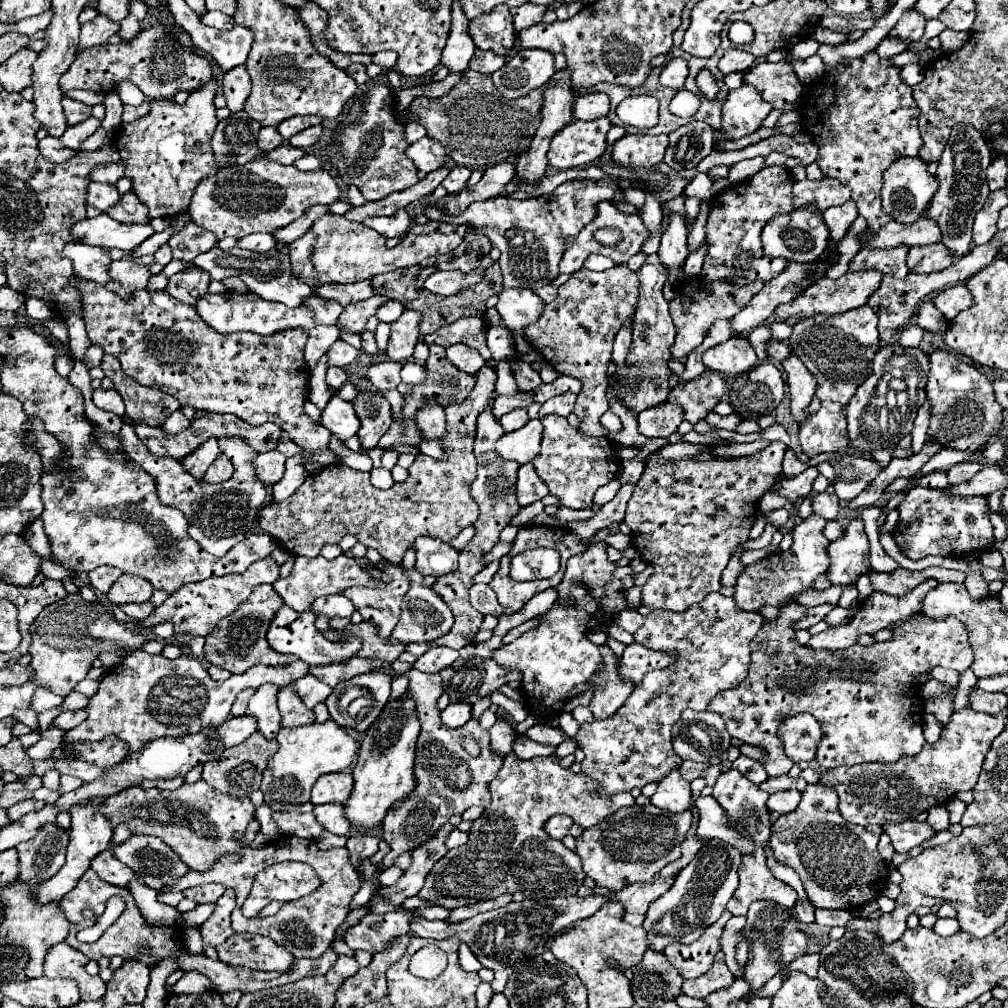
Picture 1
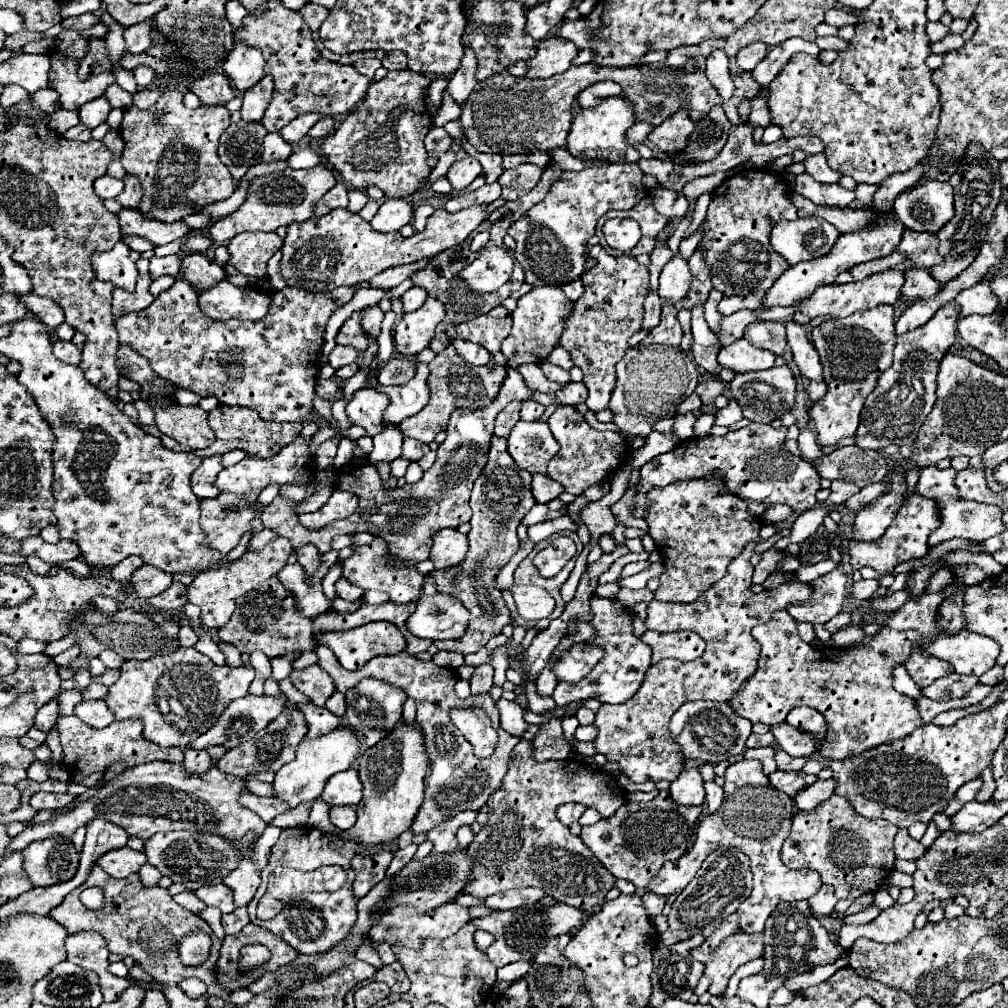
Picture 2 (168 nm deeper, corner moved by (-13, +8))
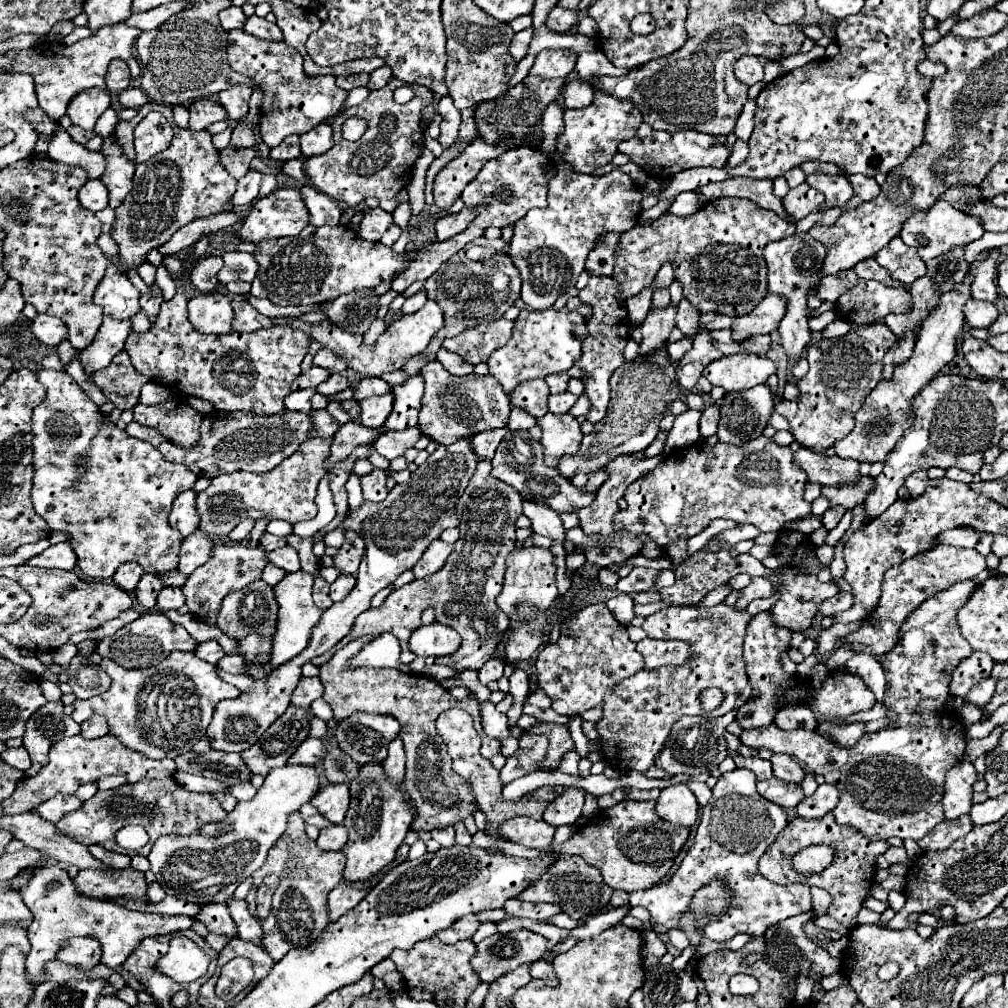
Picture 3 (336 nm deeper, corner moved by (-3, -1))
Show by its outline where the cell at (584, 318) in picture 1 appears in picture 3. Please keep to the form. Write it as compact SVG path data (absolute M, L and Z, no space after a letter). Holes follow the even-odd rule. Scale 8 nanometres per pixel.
M590 276L590 282L586 288L580 290L578 298L586 304L592 306L594 314L592 318L588 318L588 338L584 340L584 346L582 346L582 358L576 362L576 366L580 366L584 372L586 372L586 380L584 380L584 396L590 398L592 402L592 410L588 412L586 420L596 424L604 418L606 414L606 408L608 408L608 402L610 402L610 388L608 388L608 380L612 376L612 372L624 362L624 346L628 342L628 320L626 320L626 310L622 306L620 300L616 300L616 290L618 290L618 284L614 278L608 278L608 276Z

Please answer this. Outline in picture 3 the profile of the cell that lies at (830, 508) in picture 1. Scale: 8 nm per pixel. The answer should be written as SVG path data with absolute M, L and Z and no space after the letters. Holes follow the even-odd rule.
M862 476L860 482L856 482L852 486L824 486L822 496L826 496L832 506L854 508L864 502L864 498L872 492L874 484L876 482L872 476Z

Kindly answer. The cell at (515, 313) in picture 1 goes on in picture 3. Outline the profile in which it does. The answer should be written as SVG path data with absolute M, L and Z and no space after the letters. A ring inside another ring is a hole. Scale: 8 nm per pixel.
M568 308L562 310L542 310L542 312L528 312L522 310L516 318L516 326L512 330L510 342L492 352L488 358L490 374L502 384L504 392L510 396L512 390L526 380L532 378L546 378L550 374L566 372L574 366L576 358L580 358L582 340L588 336L586 318L582 314L570 312Z

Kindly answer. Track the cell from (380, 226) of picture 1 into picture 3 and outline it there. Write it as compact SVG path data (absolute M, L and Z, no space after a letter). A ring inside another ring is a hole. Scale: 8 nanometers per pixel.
M374 208L374 210L366 210L362 220L360 220L360 230L358 234L364 238L364 240L370 240L370 242L376 242L380 240L380 236L390 228L392 224L392 214L380 210L380 208Z

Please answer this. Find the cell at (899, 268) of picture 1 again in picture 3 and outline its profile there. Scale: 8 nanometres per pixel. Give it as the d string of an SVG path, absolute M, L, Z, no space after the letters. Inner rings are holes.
M842 270L840 274L824 276L814 290L814 294L824 302L836 302L846 290L850 290L858 282L858 276L854 270Z

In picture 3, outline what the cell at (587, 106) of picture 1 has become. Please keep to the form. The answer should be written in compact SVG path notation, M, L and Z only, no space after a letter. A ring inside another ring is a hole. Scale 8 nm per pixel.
M570 78L568 86L564 86L562 100L566 108L586 108L594 100L594 90L586 80Z

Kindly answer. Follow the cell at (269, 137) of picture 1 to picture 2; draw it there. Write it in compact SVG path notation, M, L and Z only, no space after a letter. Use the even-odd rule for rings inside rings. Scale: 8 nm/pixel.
M268 133L264 137L264 155L262 161L276 161L286 159L292 153L292 145L280 133Z

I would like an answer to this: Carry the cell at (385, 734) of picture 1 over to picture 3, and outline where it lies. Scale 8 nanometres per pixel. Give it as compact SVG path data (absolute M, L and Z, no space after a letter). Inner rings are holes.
M366 764L350 784L350 810L346 814L344 826L348 828L348 842L342 848L346 856L344 880L360 882L378 874L396 858L398 846L404 842L404 836L412 822L412 810L404 802L402 786L392 786L386 780L386 774L380 764Z

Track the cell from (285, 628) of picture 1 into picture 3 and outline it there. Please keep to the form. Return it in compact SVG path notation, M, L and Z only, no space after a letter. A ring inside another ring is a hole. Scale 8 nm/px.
M384 632L380 638L364 646L354 658L352 666L374 666L374 668L400 668L400 644L398 638Z

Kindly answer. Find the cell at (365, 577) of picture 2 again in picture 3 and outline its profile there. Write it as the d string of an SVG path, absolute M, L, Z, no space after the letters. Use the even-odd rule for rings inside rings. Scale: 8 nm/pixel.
M346 530L344 532L344 542L334 556L334 566L342 574L356 574L356 570L360 566L362 552L364 552L364 540L356 532Z

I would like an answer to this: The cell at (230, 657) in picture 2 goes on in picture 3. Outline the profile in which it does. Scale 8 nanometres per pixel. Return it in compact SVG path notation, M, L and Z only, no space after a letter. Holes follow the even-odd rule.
M210 640L210 642L200 644L200 646L196 648L196 654L198 654L198 658L202 658L202 660L206 660L206 662L216 664L226 652L222 650L222 646L220 646L216 640Z

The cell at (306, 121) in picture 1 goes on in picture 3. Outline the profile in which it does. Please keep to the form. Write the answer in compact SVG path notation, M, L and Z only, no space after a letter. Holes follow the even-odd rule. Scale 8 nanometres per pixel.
M288 136L284 138L284 142L276 148L270 150L270 158L272 160L292 160L292 158L298 158L300 156L300 142L298 142L298 136Z

